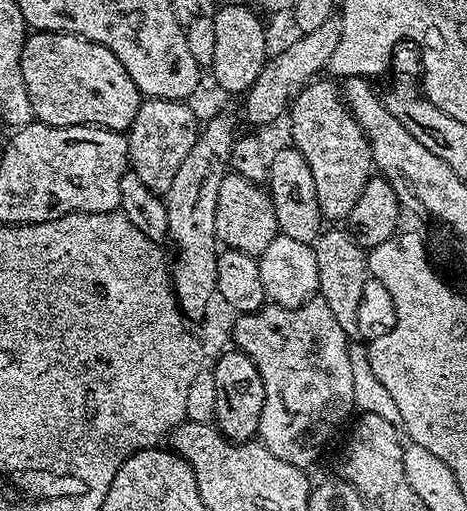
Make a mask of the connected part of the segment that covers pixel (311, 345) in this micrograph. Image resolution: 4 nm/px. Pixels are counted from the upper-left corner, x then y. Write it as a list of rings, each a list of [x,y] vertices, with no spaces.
[[[321,296],[310,297],[301,307],[290,309],[281,305],[264,303],[252,313],[240,313],[235,318],[232,329],[234,348],[240,349],[261,371],[261,383],[265,387],[265,407],[261,407],[261,423],[258,440],[277,459],[293,463],[293,467],[304,471],[323,453],[323,448],[331,441],[331,436],[348,424],[347,416],[356,412],[353,399],[353,366],[349,363],[347,347],[349,334],[337,323],[329,303]]]

